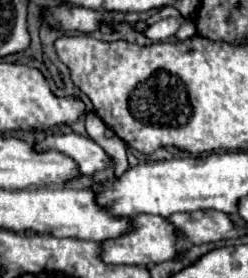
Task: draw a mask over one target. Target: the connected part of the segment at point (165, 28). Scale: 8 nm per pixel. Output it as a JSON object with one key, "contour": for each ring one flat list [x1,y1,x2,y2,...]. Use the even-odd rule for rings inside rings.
{"contour":[[167,18,167,20,161,20,161,22,157,22,157,24,147,26,141,34,143,34,145,38,151,38,153,42,159,42,159,40,167,40,169,36,173,36,177,28,179,28,179,20]]}

